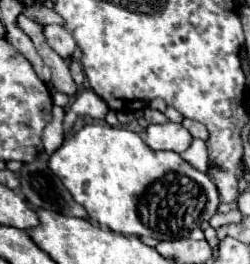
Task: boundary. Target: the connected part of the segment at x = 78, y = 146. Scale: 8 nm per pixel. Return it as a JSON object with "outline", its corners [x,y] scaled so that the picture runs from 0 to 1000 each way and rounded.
{"outline":[[[344,473],[200,595],[200,648],[240,670],[280,739],[320,769],[360,830],[408,860],[432,860],[464,883],[552,890],[552,898],[616,898],[632,913],[752,898],[752,860],[800,852],[832,837],[880,769],[872,716],[832,670],[832,655],[800,655],[768,640],[712,580],[688,572],[608,572],[552,504],[528,504],[496,481],[440,473]]]}

